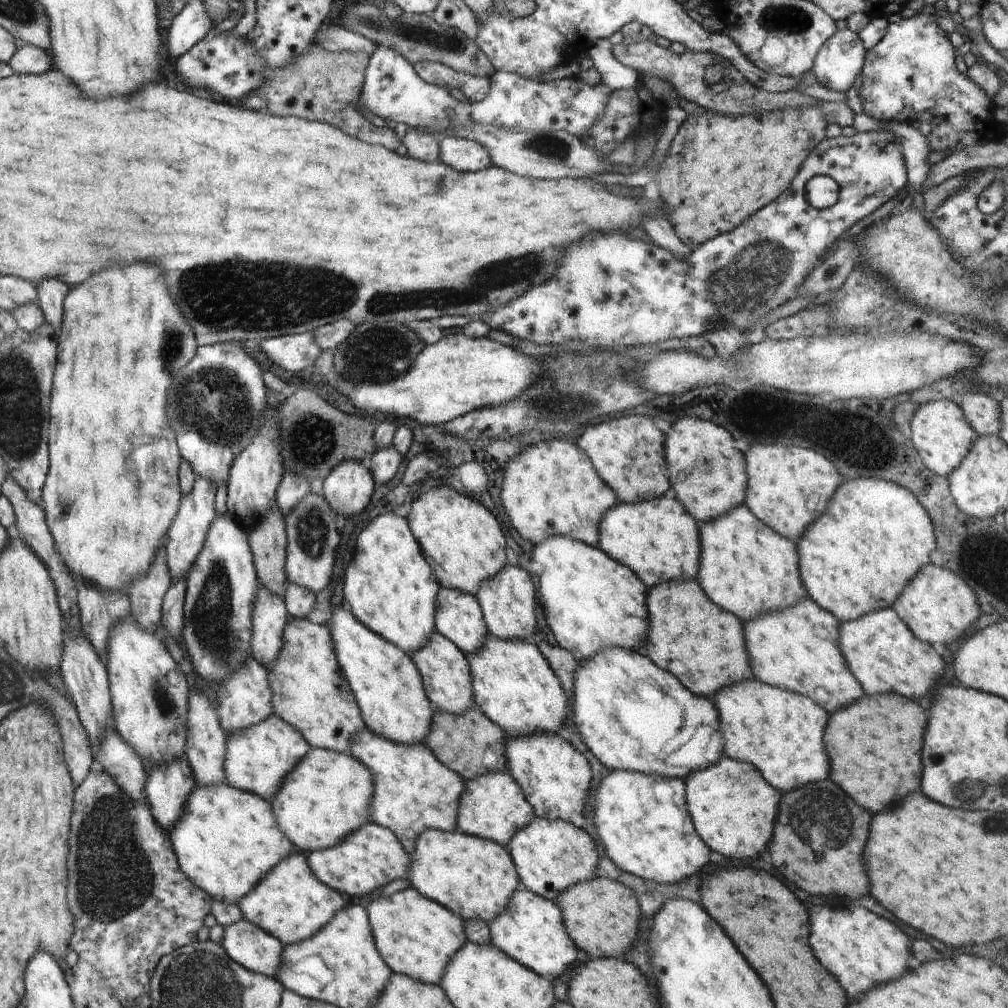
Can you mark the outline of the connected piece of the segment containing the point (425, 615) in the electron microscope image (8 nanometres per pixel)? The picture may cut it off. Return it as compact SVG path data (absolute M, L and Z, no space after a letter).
M392 510L378 514L357 537L356 551L346 570L344 600L351 606L351 613L372 632L395 644L408 656L427 645L436 632L435 608L440 586L432 568L425 559L407 520Z

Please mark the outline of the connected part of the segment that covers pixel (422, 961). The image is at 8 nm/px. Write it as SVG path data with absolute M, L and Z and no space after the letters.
M411 886L392 897L376 898L366 909L382 960L394 973L402 973L427 985L440 984L451 958L467 941L461 916L423 897Z

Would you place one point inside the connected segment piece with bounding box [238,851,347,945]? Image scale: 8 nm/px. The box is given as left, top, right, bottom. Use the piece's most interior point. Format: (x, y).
(290, 903)

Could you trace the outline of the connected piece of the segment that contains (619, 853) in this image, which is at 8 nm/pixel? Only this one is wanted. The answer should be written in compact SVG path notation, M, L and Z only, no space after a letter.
M610 772L608 776L604 776L600 786L596 790L596 796L592 803L594 808L594 824L599 834L599 840L602 842L602 848L604 853L609 856L609 859L620 869L630 874L635 874L637 877L654 881L663 885L676 885L682 881L689 880L690 877L700 876L704 877L702 870L706 868L706 864L710 862L710 851L711 848L698 836L694 823L692 822L690 813L687 809L686 795L685 795L685 780L684 779L657 779L654 780L652 777L648 777L644 773L639 772Z

